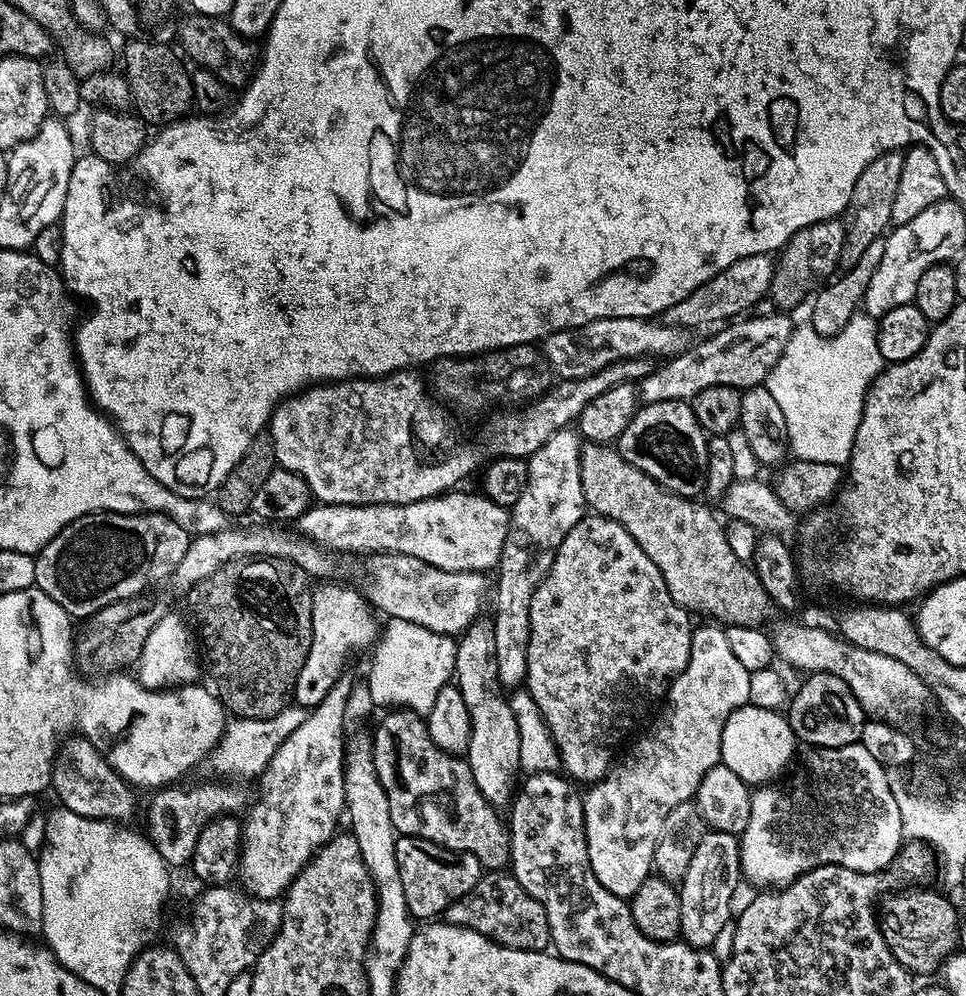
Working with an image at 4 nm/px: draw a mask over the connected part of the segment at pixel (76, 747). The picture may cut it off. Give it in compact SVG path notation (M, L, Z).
M72 734L57 749L52 766L51 789L58 796L59 805L86 818L128 822L136 812L133 785L123 780L106 762L101 752L86 737Z

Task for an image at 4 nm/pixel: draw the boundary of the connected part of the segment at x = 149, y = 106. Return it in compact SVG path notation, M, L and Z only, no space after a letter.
M141 38L129 39L124 48L124 74L130 86L132 106L135 113L147 125L167 126L183 119L194 106L192 77L188 69L182 64L183 59L168 46L160 42L140 40Z

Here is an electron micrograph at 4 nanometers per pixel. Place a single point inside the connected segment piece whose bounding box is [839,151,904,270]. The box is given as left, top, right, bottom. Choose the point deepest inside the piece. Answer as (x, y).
(866, 217)

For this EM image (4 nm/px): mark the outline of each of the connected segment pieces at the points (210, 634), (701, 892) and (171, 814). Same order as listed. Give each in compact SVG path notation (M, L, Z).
M249 558L246 560L231 560L226 562L210 578L202 578L198 586L194 586L186 593L188 608L192 611L191 619L194 621L195 631L198 633L199 643L202 645L202 660L206 665L206 672L212 675L214 691L220 697L221 704L233 717L250 718L251 720L265 720L274 714L278 714L282 709L289 707L293 703L296 695L296 683L298 674L302 674L302 662L306 662L306 654L310 650L312 641L312 589L313 581L294 563L293 560L283 560L282 558Z
M712 829L705 831L694 850L685 875L678 884L681 915L679 926L683 943L705 950L712 946L721 927L733 917L730 899L741 880L740 844L737 835Z
M220 782L224 784L200 784L197 788L180 788L181 786L165 786L155 793L156 796L148 804L148 830L146 836L151 840L158 854L162 856L165 862L173 869L180 868L189 863L194 854L194 846L198 846L198 834L202 834L202 830L210 821L219 816L227 816L229 814L240 814L245 811L246 805L249 803L250 795L243 788L240 782Z

